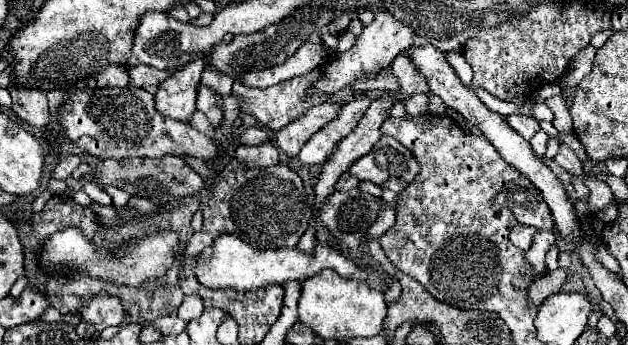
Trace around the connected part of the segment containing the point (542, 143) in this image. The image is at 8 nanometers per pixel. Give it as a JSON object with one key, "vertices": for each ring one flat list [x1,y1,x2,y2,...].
{"vertices":[[539,130,539,132,531,138,531,142,529,142,529,144,531,144,531,148,535,150,535,154,537,154,537,156,541,156,541,158,545,156,545,150,547,150,547,140,549,140,549,136,547,136,543,130]]}

